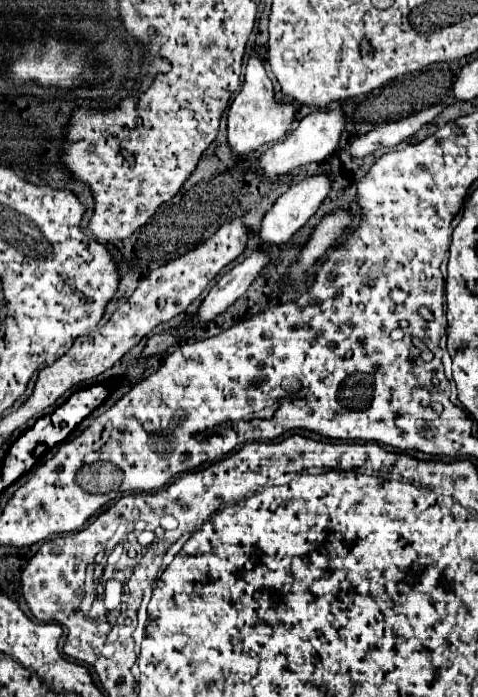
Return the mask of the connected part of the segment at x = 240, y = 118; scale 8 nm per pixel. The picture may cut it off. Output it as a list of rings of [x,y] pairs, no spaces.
[[[253,53],[247,69],[245,69],[245,81],[241,91],[237,93],[237,97],[233,99],[233,103],[229,105],[229,113],[227,113],[227,145],[231,147],[231,151],[239,157],[257,151],[263,145],[269,143],[277,143],[281,141],[287,131],[291,129],[295,117],[295,107],[293,105],[277,105],[273,99],[273,85],[265,73],[263,61]]]

